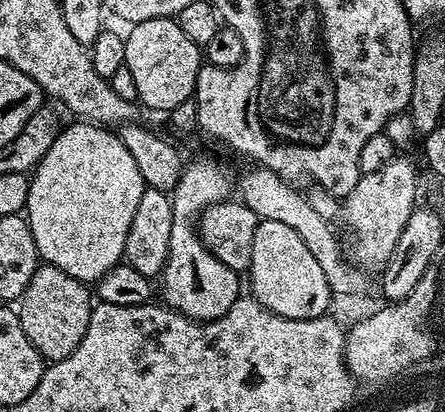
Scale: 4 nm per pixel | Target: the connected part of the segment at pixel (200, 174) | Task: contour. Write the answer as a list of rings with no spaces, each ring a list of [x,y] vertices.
[[[193,161],[184,166],[177,185],[171,191],[173,218],[171,219],[171,247],[169,258],[159,274],[159,297],[170,309],[184,313],[192,321],[214,321],[223,316],[243,293],[242,278],[231,267],[219,263],[202,243],[197,233],[201,212],[209,205],[230,196],[229,181],[213,161]]]

